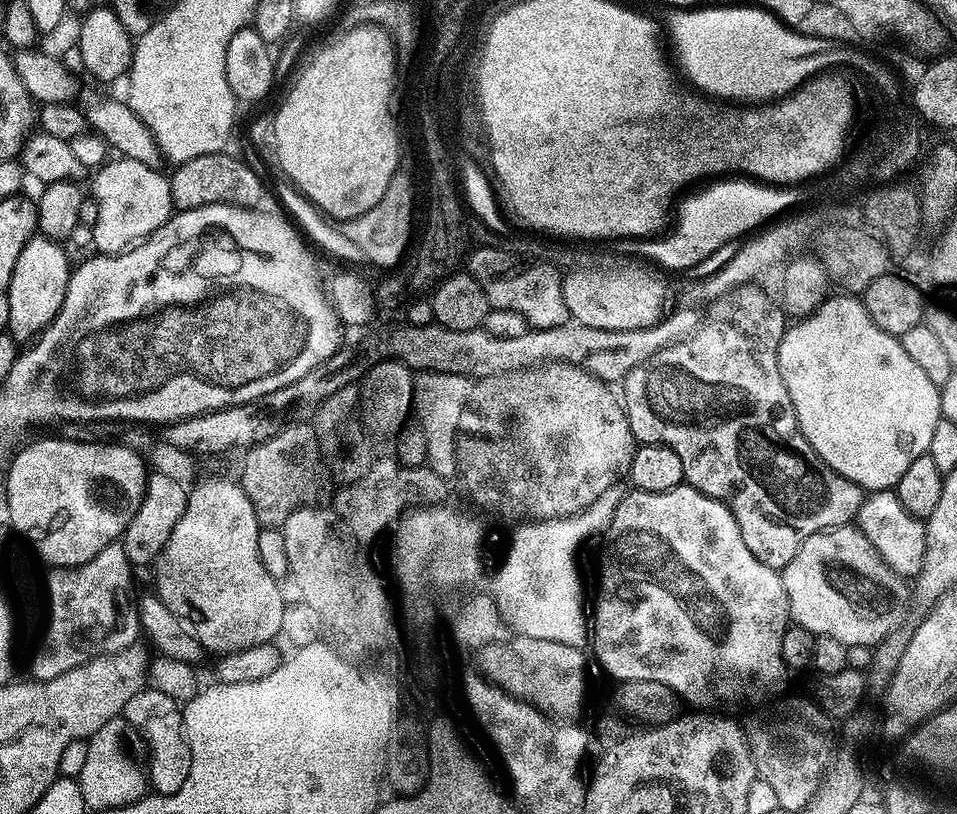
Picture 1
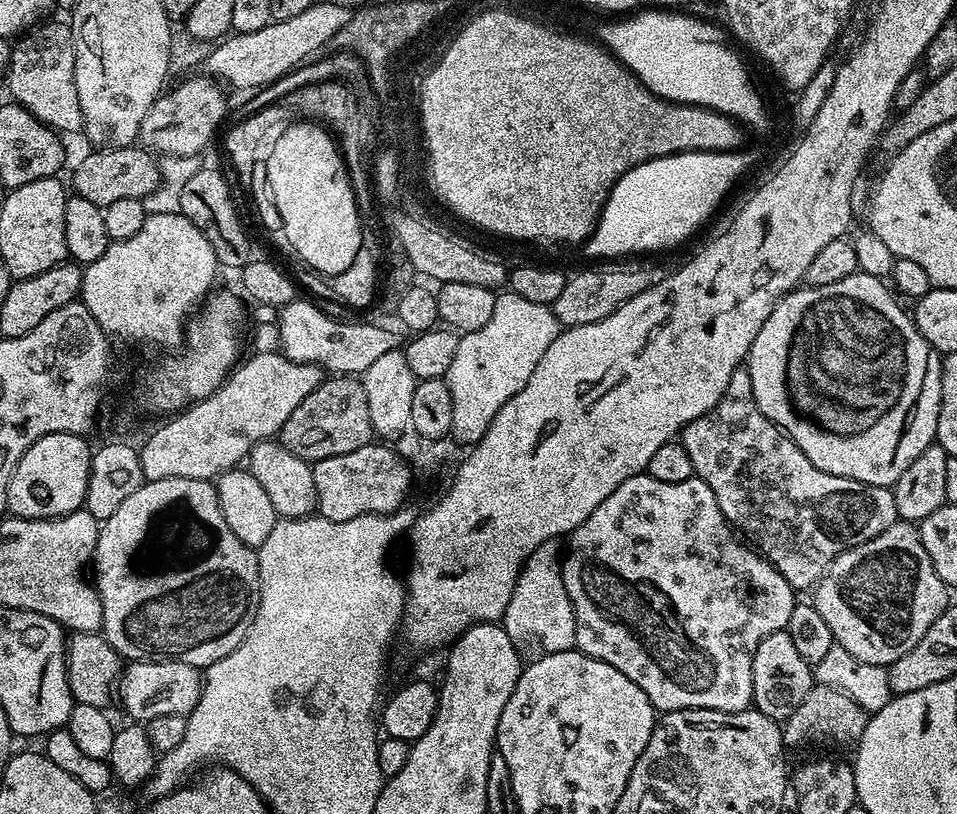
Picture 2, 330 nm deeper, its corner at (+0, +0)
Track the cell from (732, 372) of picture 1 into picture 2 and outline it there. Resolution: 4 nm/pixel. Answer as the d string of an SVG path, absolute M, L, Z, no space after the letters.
M747 367L737 368L722 399L705 416L687 424L678 439L686 454L690 454L690 462L694 462L695 475L714 490L714 498L718 498L718 506L729 524L733 529L740 531L741 528L749 536L747 539L772 563L778 574L790 582L793 590L811 589L820 581L835 556L847 548L865 544L870 538L878 538L878 534L885 532L898 519L891 487L862 485L857 480L831 476L818 470L818 466L802 454L784 429L758 410Z

